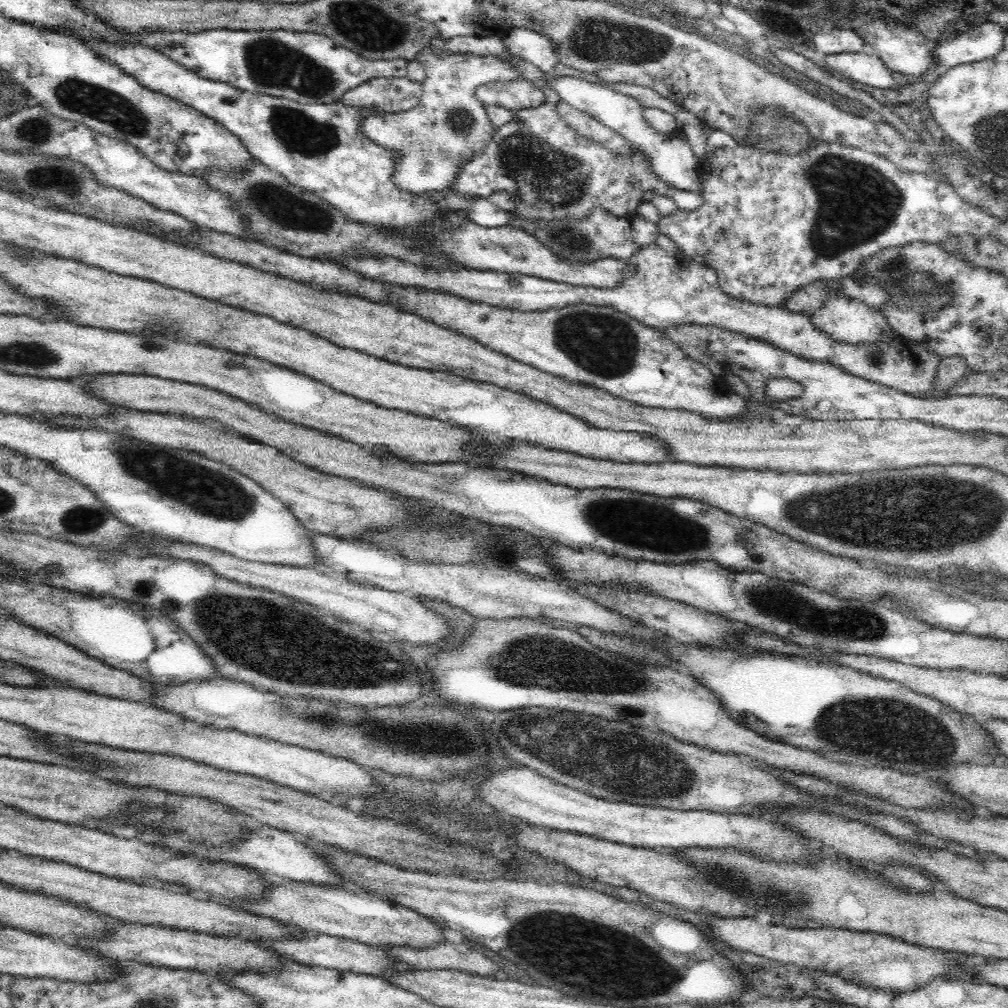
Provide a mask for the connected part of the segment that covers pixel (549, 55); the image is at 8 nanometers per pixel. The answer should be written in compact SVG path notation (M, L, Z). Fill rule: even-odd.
M512 28L504 36L503 43L512 55L521 60L528 60L542 72L553 72L554 64L558 62L550 40L534 31Z

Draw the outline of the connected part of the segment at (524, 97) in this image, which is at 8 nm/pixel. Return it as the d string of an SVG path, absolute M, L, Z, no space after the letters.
M526 79L516 82L488 82L475 89L475 98L484 105L498 105L508 110L536 108L545 102L543 90Z

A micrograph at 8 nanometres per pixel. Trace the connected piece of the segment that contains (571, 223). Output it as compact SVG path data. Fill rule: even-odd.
M592 206L586 218L558 218L558 220L542 220L541 218L522 218L515 211L508 213L506 225L511 230L526 232L536 237L540 245L552 251L554 257L572 263L588 264L608 257L627 261L639 253L640 249L656 244L659 230L657 225L645 218L612 216L599 206Z

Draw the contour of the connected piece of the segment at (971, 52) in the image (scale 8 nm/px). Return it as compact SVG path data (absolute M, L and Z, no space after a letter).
M986 22L968 28L970 32L958 34L956 38L930 48L932 61L942 66L954 68L976 64L978 60L990 58L1000 52L1004 40L1005 28L999 24Z

